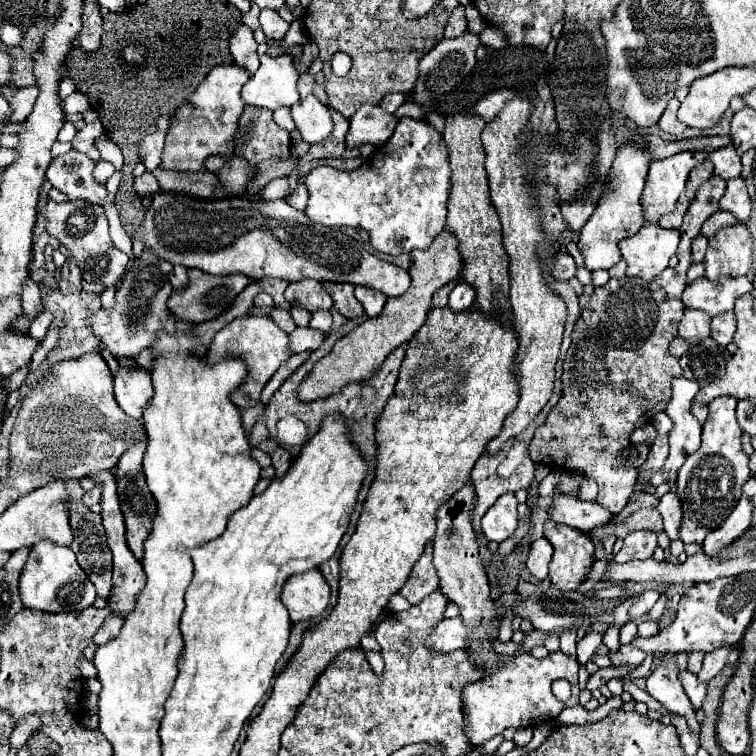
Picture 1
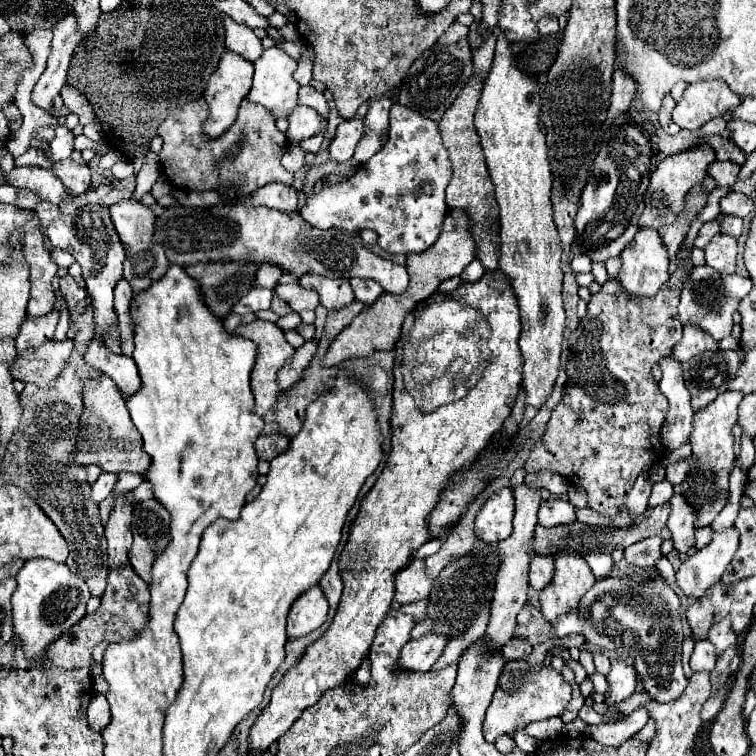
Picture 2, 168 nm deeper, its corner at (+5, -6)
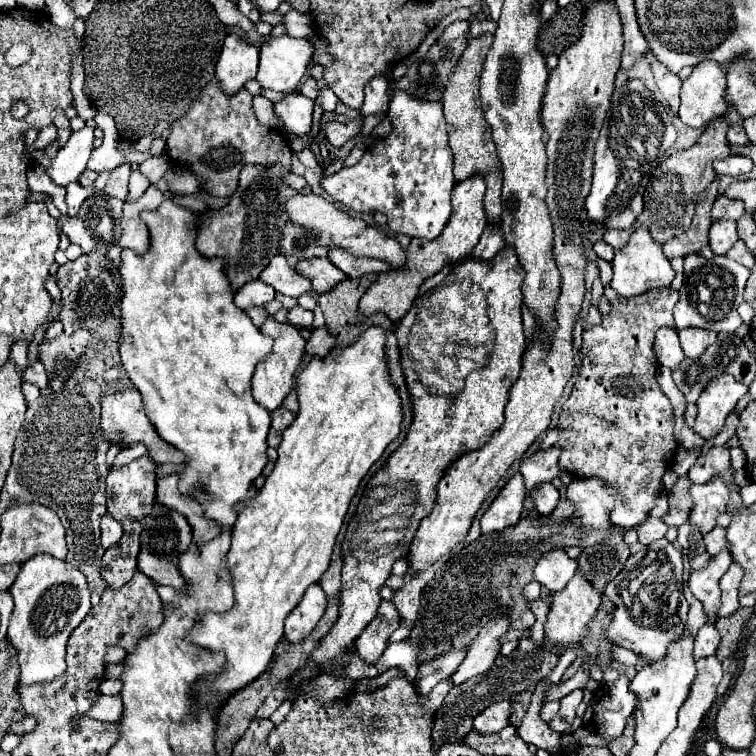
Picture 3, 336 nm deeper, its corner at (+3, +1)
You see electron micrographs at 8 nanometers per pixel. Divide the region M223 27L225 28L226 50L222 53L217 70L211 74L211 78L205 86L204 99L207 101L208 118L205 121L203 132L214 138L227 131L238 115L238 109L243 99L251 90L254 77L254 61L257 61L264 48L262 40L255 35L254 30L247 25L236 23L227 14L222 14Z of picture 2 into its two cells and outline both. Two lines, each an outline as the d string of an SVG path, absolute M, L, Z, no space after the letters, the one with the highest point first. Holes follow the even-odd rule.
M222 14L222 18L226 49L234 51L251 63L257 61L263 54L264 48L262 40L255 35L254 30L247 25L236 23L227 14Z
M226 49L222 53L217 70L211 74L211 78L205 86L204 99L207 101L208 118L205 121L203 132L205 135L214 138L227 131L238 115L238 109L243 99L251 90L252 79L254 77L254 63L247 61L234 51Z

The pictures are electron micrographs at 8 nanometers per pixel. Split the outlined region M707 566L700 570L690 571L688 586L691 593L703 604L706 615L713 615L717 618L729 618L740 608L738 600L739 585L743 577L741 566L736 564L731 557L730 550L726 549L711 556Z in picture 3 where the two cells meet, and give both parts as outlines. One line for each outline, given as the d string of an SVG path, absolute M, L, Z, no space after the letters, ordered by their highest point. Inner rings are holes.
M728 549L710 559L705 568L690 571L688 586L693 596L703 604L706 615L716 617L718 605L721 605L720 581L734 561Z
M734 562L729 565L729 569L722 576L720 581L721 605L718 605L717 618L729 618L739 610L739 585L743 573L741 566Z

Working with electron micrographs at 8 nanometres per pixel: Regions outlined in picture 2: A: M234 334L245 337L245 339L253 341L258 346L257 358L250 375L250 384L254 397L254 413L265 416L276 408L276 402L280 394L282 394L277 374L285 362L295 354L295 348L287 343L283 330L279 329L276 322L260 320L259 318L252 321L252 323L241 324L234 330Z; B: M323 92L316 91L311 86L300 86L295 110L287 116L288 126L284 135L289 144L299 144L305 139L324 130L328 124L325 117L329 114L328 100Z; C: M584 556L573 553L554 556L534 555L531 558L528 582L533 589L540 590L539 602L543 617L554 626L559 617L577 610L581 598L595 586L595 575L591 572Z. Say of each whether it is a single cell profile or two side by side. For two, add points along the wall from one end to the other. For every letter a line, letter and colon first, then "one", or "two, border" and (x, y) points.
A: one
B: two, border (298, 104), (311, 106), (323, 119)
C: two, border (554, 556), (555, 567), (551, 581), (540, 590)

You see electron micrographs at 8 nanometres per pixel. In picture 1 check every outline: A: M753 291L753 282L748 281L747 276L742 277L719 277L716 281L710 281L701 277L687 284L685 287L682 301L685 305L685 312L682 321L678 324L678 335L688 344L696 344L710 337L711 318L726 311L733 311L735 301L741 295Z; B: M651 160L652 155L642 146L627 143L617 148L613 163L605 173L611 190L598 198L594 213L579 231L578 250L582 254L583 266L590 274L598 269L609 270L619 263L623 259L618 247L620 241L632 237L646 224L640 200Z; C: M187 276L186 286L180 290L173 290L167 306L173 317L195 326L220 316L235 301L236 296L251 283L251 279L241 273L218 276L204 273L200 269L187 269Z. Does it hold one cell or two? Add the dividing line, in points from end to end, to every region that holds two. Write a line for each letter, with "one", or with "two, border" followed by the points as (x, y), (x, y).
A: two, border (685, 308), (700, 308), (712, 316)
B: one
C: one

